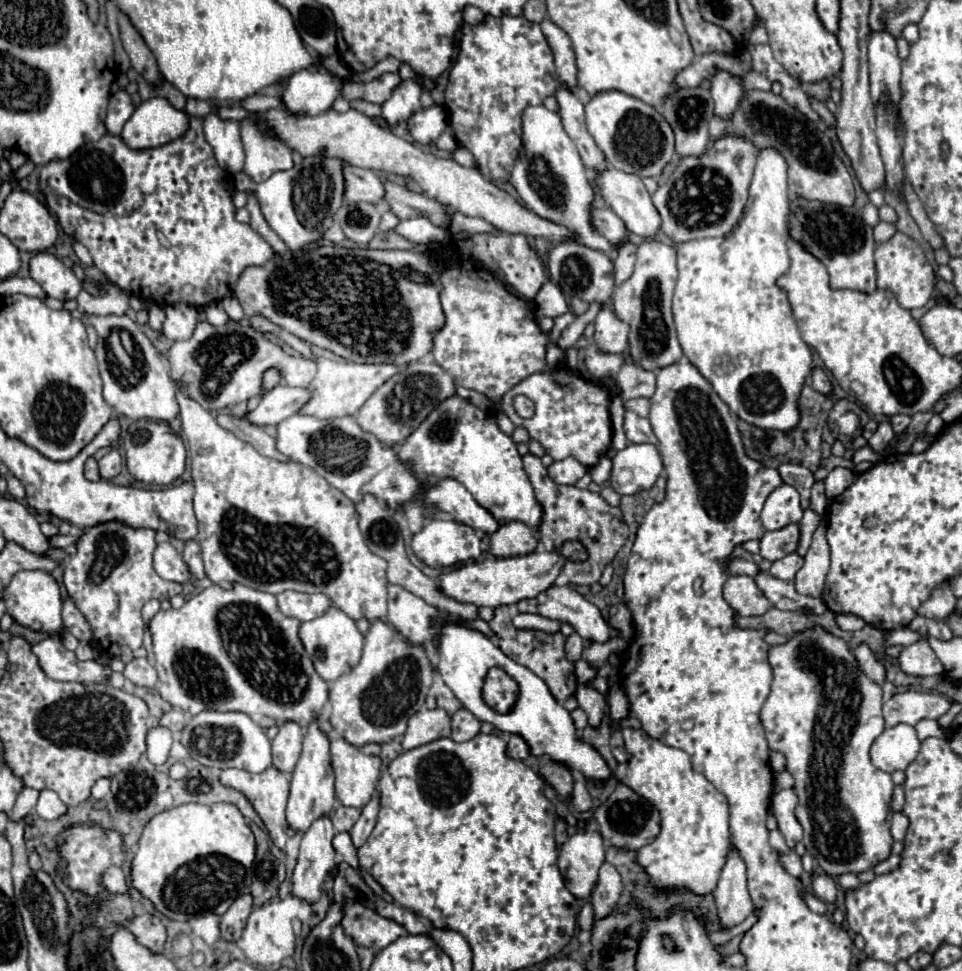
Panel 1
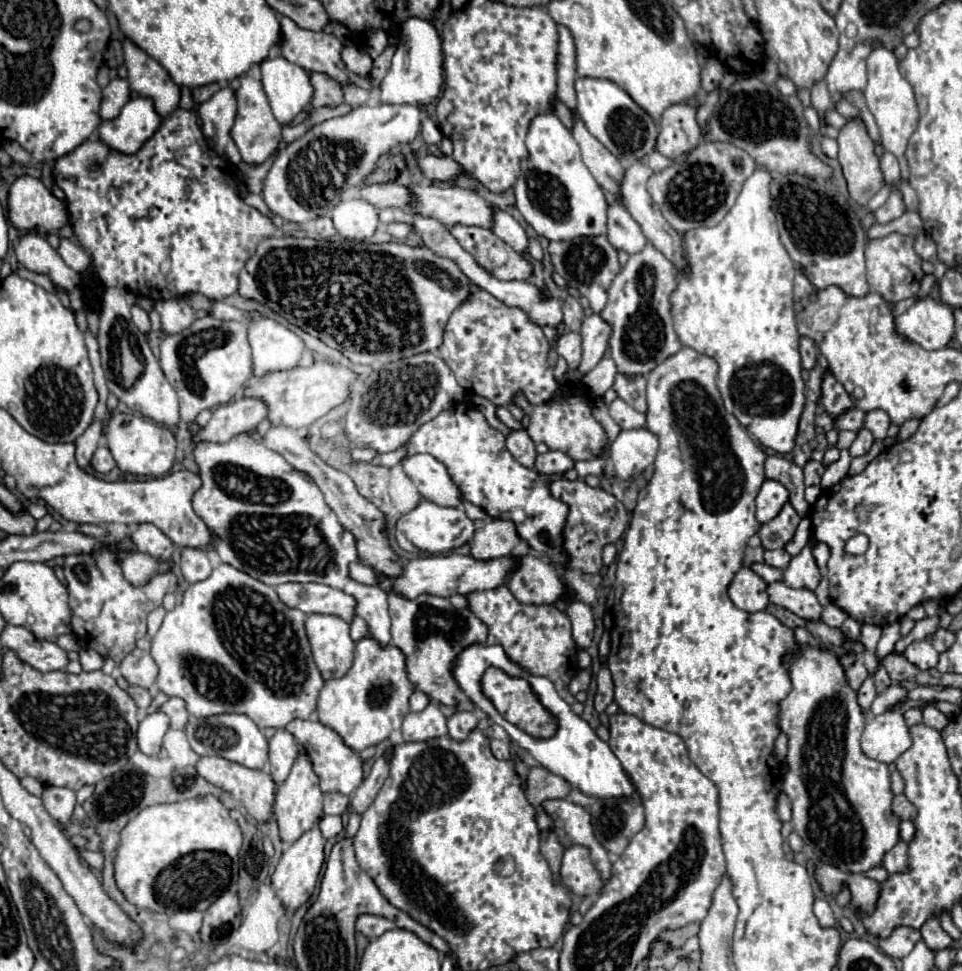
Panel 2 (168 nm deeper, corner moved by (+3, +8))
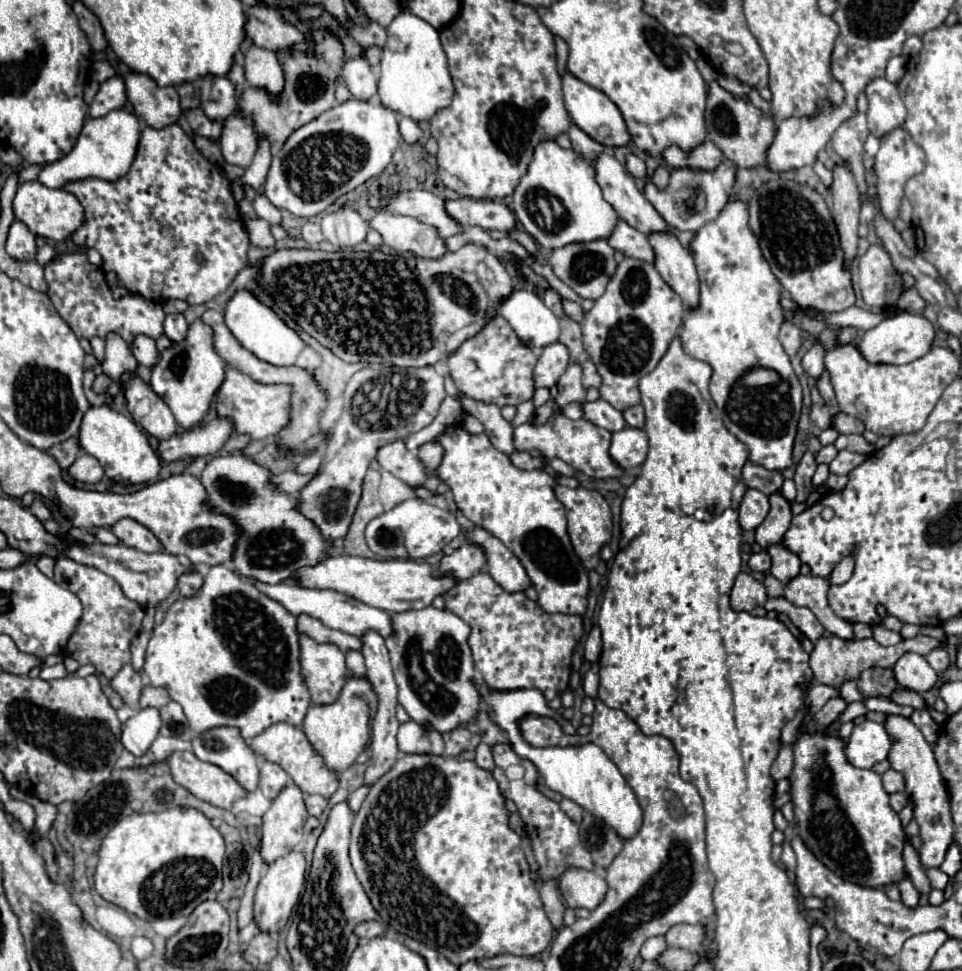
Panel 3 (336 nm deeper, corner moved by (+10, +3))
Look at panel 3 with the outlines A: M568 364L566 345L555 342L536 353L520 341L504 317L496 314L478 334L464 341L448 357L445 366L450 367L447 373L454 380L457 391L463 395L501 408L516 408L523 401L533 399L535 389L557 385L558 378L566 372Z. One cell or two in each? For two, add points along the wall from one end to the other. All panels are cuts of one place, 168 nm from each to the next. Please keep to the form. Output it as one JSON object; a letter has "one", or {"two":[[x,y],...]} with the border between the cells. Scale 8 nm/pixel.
{"A":{"two":[[537,353],[535,365],[532,369],[534,389]]}}

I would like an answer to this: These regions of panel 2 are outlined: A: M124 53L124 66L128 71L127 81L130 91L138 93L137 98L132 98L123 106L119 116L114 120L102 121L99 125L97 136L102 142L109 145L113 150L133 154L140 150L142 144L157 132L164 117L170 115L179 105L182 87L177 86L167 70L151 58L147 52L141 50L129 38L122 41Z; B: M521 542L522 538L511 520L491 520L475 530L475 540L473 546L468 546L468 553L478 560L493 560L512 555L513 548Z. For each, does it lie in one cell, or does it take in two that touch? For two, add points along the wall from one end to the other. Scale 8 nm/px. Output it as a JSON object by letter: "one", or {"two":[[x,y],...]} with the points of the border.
{"A":{"two":[[139,95],[148,97],[152,101],[154,108],[163,117]]},"B":"one"}

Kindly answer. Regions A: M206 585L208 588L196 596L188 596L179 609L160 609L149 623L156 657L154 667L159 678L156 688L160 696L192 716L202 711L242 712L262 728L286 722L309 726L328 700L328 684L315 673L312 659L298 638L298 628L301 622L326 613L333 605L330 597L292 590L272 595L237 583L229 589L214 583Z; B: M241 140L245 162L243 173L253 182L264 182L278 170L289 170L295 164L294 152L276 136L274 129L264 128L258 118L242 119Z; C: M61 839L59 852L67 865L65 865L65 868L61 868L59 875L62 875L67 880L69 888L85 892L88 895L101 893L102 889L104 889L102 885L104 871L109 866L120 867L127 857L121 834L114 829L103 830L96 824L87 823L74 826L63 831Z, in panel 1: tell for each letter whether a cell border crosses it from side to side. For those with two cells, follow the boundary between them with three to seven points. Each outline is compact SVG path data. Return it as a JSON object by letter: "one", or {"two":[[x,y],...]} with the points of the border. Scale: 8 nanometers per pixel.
{"A":{"two":[[277,595],[276,602],[279,609],[285,615],[296,617],[301,621]]},"B":"one","C":"one"}

